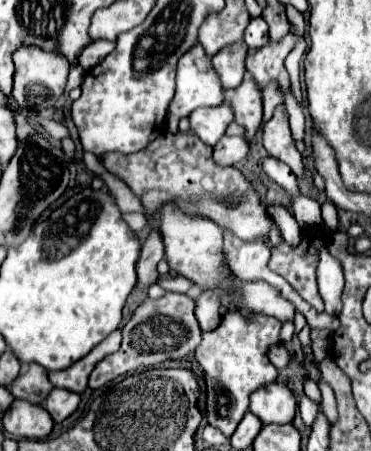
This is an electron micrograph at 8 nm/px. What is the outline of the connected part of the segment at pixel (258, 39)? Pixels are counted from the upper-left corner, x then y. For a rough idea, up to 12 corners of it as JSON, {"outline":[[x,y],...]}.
{"outline":[[251,18],[245,30],[249,48],[259,48],[269,42],[267,22]]}

